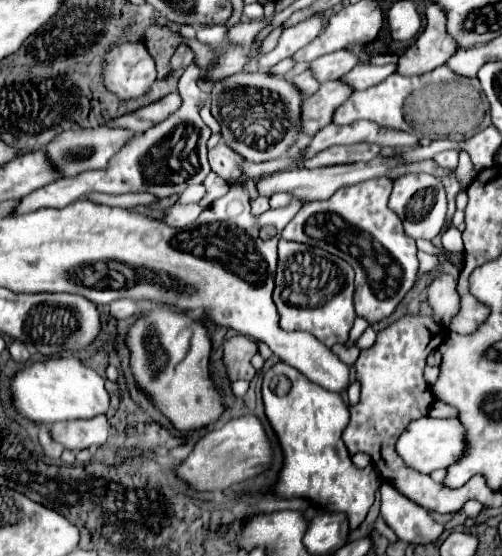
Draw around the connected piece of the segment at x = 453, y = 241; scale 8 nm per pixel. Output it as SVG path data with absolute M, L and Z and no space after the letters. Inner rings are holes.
M450 227L446 233L442 233L442 245L444 249L452 251L452 253L462 253L464 251L464 243L462 243L462 233L456 227Z

